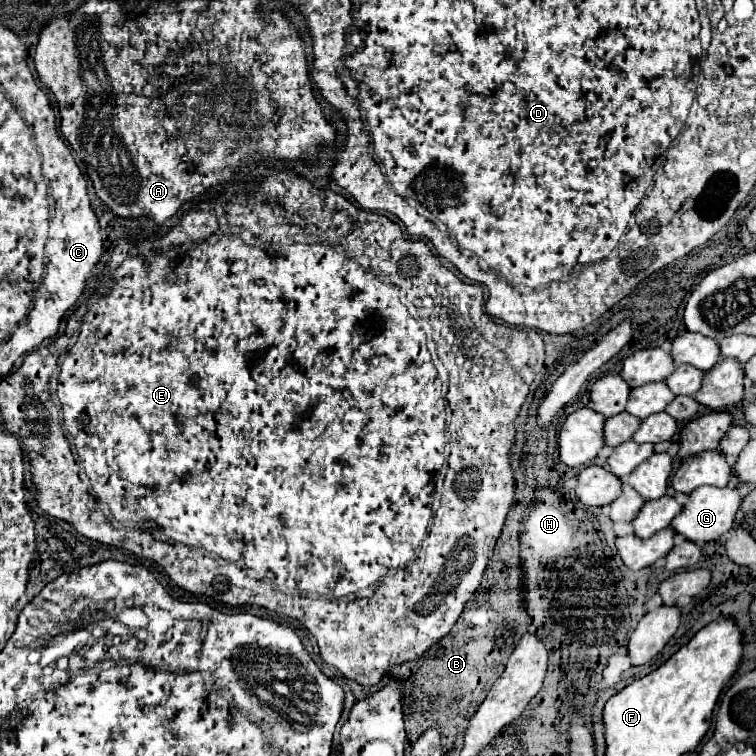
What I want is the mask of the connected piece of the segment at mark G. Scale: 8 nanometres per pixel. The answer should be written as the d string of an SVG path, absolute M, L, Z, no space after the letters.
M699 486L697 490L691 492L691 500L683 506L683 512L671 522L673 530L683 534L687 540L691 540L695 544L705 544L705 542L717 540L719 536L723 536L725 532L729 532L733 528L735 514L737 514L741 502L743 502L743 496L741 496L739 488Z

